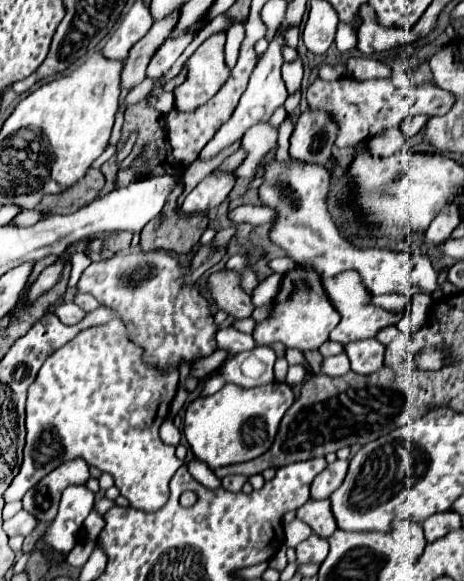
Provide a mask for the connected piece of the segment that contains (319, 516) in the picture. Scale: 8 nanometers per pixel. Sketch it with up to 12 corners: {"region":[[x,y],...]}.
{"region":[[308,499],[296,517],[316,535],[330,537],[336,521],[330,499]]}

